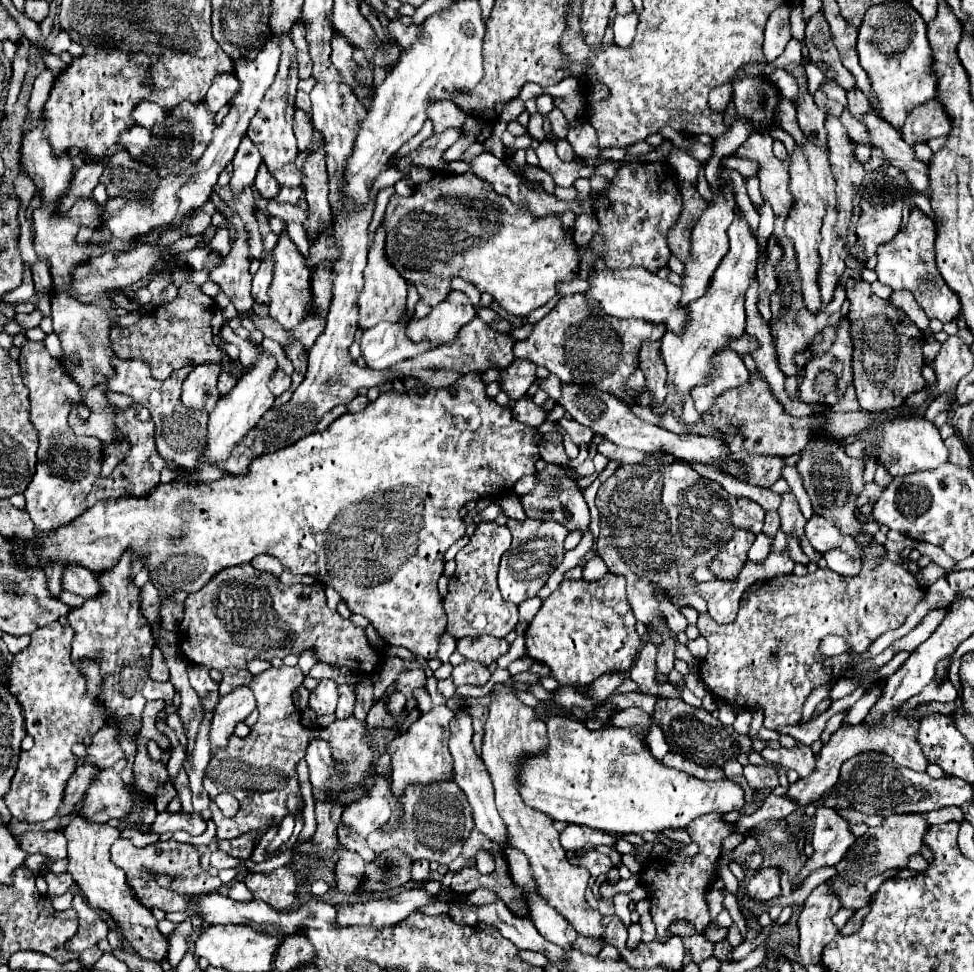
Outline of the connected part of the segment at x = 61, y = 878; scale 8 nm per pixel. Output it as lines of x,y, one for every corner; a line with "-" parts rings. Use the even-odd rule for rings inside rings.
46,873
44,879
46,879
46,883
48,883
46,897
54,897
54,895
68,893
68,891
72,891
72,887
74,887
74,881
72,881
72,877
70,877
68,873
60,873
60,875

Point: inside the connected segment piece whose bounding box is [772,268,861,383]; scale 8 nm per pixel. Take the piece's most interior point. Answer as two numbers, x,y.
792,328

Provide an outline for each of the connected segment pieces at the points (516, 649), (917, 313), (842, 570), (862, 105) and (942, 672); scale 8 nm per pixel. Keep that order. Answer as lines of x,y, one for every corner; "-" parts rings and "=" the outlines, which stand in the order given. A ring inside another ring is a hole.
516,637
516,641
514,641
512,647
510,647
510,651
508,651
502,659
498,659
498,667
506,669
512,661
524,657
524,653
526,653
526,649
524,649
524,637
=
892,295
890,303
898,309
902,309
922,331
928,329
928,317
924,315
922,307
916,303
916,299
912,295
=
830,549
822,557
826,559
826,567
840,575
856,575
862,569
862,563
858,559
850,557
848,553
844,553
840,549
=
852,87
848,93
846,93
846,97
848,97
848,111
852,113
852,117
854,119
862,119
862,115
870,109
870,103
868,103
868,97
858,89
858,87
=
946,657
946,661
940,661
936,665
936,675
934,680
926,686
918,695
911,697
904,705
901,706
900,711
905,715
915,706
922,702
936,701
936,702
952,702
958,694
947,676
948,668
952,663
952,657

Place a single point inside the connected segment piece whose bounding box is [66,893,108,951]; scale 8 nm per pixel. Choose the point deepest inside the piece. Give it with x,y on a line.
91,927

